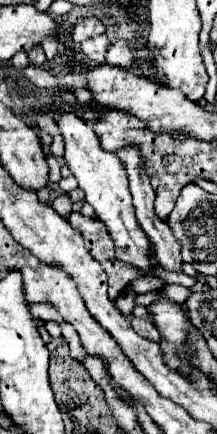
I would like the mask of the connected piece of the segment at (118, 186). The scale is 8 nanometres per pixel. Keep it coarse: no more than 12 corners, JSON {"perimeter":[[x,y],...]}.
{"perimeter":[[61,112],[63,162],[117,258],[149,272],[127,174],[79,114]]}

